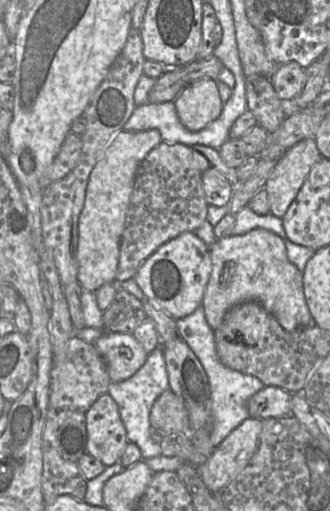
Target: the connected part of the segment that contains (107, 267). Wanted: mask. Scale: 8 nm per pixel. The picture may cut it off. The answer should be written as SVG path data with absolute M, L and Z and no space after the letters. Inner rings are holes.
M156 129L121 130L108 143L103 156L89 176L85 202L78 222L78 282L82 289L95 292L104 284L116 281L120 243L124 231L135 175L141 161L162 138Z

